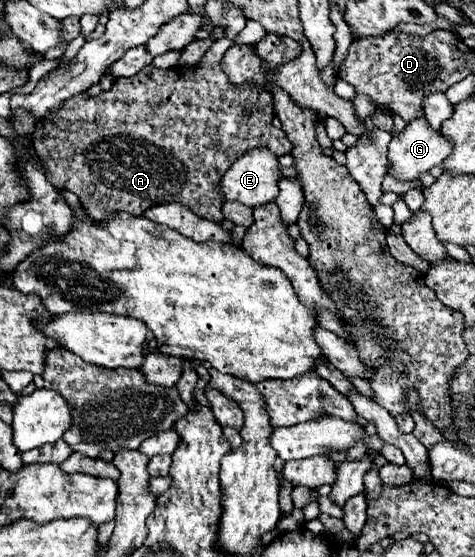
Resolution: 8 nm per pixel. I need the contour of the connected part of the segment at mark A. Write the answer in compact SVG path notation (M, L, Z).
M197 64L195 68L187 68L187 66L179 66L179 68L169 68L169 70L159 70L155 66L147 66L143 68L143 72L131 76L131 78L123 78L123 80L115 80L109 92L103 92L99 96L73 96L71 100L67 100L67 104L63 104L63 108L55 108L55 112L51 112L51 120L47 120L47 124L43 124L43 128L33 132L33 146L37 156L43 162L45 168L45 176L47 180L59 188L59 190L71 190L79 196L79 200L85 204L87 212L91 218L95 220L103 220L107 212L111 210L125 210L133 216L141 216L147 208L151 206L159 206L159 204L167 204L167 202L179 202L183 206L187 206L189 210L193 210L197 216L217 222L223 222L223 214L221 214L221 198L217 194L219 188L219 180L223 176L223 172L227 172L227 168L239 160L239 156L243 156L245 152L249 152L251 148L269 148L271 152L275 152L277 156L289 154L291 152L291 142L287 140L287 136L283 134L283 130L273 126L273 96L271 92L263 92L261 88L255 88L253 84L245 84L245 86L235 86L221 70L221 64L209 66L209 64Z

